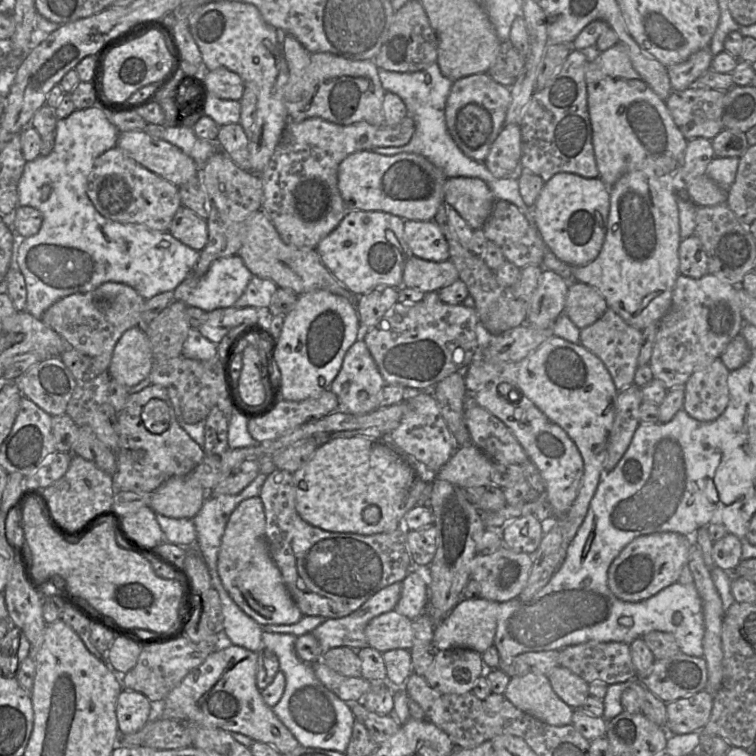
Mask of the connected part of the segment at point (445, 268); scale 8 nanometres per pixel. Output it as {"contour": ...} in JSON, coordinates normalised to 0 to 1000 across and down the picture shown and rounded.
{"contour":[[[544,337],[532,361],[532,378],[561,388],[579,386],[606,369],[606,360],[597,344],[566,345]]]}

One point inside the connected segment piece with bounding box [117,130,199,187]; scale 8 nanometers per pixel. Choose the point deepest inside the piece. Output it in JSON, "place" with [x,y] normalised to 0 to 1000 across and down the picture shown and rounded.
{"place":[222,213]}

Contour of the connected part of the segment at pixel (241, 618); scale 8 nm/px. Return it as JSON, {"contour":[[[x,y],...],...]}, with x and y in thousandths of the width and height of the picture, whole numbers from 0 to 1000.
{"contour":[[[295,772],[287,780],[296,816],[296,839],[303,852],[341,862],[347,852],[348,831],[308,795]]]}

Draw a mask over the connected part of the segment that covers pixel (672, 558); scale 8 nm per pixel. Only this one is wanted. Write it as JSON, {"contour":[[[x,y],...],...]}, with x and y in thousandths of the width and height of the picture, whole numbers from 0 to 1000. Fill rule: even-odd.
{"contour":[[[872,704],[844,709],[829,720],[804,753],[804,775],[810,784],[828,796],[860,791],[897,769],[902,751],[910,746],[915,709],[894,704]]]}

